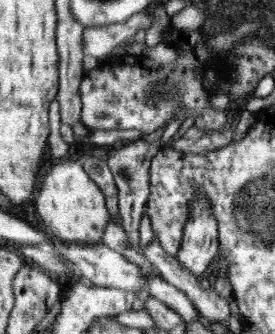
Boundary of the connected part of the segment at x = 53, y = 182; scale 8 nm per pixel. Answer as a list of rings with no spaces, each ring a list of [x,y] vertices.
[[[67,161],[55,165],[38,186],[34,198],[40,218],[46,228],[68,244],[103,244],[102,236],[110,220],[104,193],[94,184],[84,167],[78,161]]]

